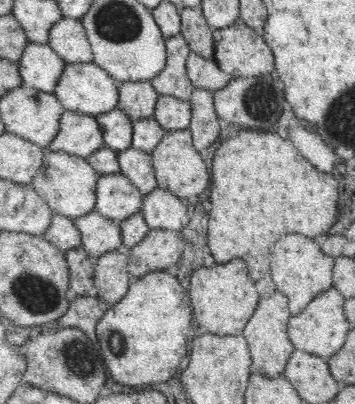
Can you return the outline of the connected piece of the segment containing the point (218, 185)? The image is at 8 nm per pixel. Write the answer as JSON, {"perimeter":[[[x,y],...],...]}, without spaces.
{"perimeter":[[[241,130],[235,137],[227,137],[221,142],[213,158],[211,184],[207,191],[213,204],[208,212],[207,246],[217,263],[227,264],[257,248],[273,246],[273,242],[291,232],[305,234],[312,239],[319,234],[326,234],[337,222],[338,190],[338,182],[333,174],[319,172],[299,154],[299,150],[289,140],[281,138],[277,132]]]}

